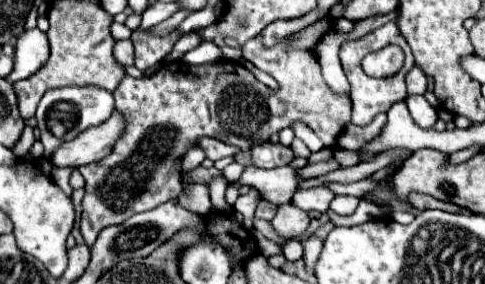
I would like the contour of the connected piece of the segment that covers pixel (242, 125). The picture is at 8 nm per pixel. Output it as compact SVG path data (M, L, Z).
M256 35L252 41L248 41L242 47L244 59L252 61L258 69L268 71L274 79L278 79L276 91L260 83L240 63L234 63L228 59L218 59L218 63L204 63L204 65L166 63L154 75L146 79L124 77L120 81L120 85L114 89L114 99L116 99L116 109L124 113L128 119L126 131L122 139L114 145L114 151L108 157L104 157L98 163L80 167L80 173L86 179L86 187L84 187L86 193L82 201L84 217L80 221L80 231L88 247L94 245L98 233L104 227L120 225L136 213L150 211L158 207L160 203L172 197L178 197L182 191L180 159L194 143L198 143L206 135L216 137L216 139L222 135L236 135L236 137L266 141L270 135L282 131L292 121L302 119L314 129L314 133L324 141L326 147L336 143L338 135L350 123L350 109L352 109L350 95L338 95L330 91L330 87L326 87L326 81L322 79L322 67L314 51L290 47L290 39L294 39L294 35L288 35L286 39L282 39L282 43L276 43L274 47L262 47L262 35Z

